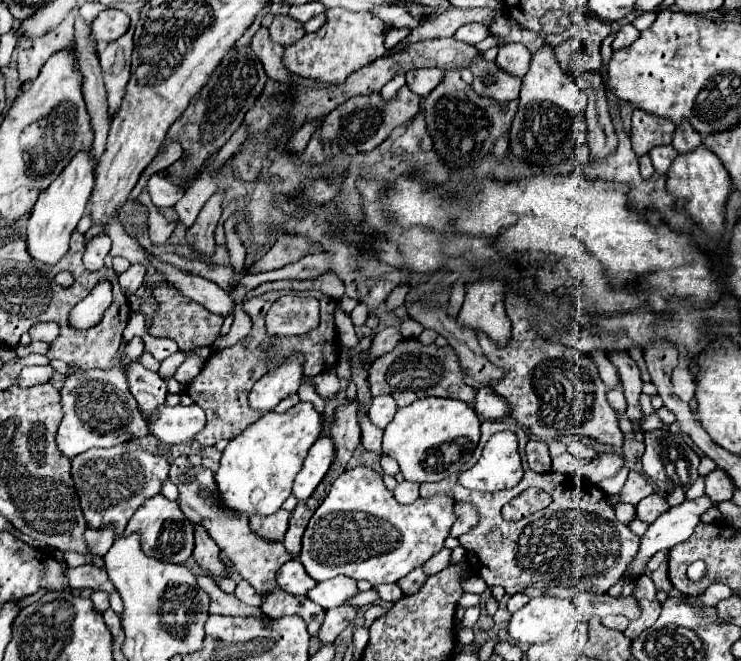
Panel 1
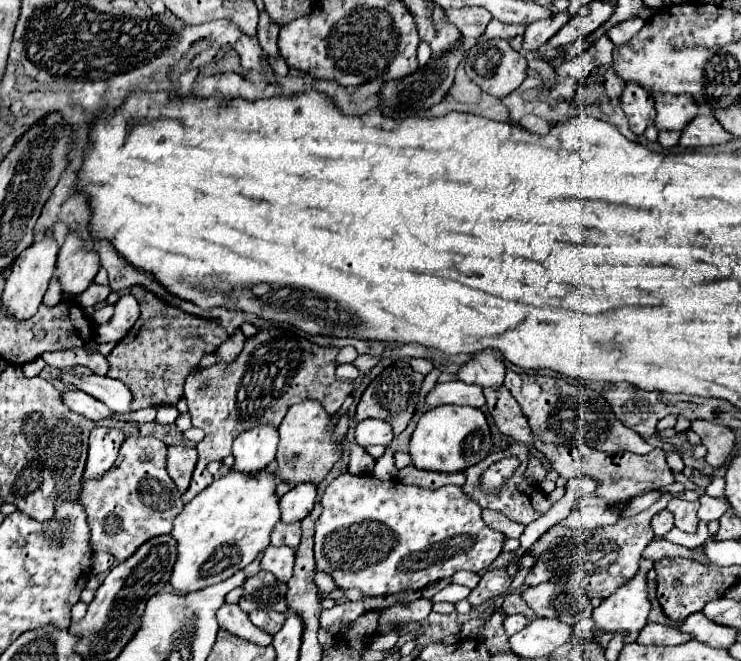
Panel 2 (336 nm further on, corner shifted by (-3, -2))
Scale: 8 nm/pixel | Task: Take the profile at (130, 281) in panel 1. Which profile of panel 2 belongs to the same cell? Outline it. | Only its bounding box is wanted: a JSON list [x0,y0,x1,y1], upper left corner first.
[96,294,140,342]

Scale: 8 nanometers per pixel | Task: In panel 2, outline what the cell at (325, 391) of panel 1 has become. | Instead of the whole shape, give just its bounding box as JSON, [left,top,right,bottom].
[276,398,348,486]

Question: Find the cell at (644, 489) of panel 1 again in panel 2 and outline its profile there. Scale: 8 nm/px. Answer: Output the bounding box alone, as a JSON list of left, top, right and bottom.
[644,538,711,564]

